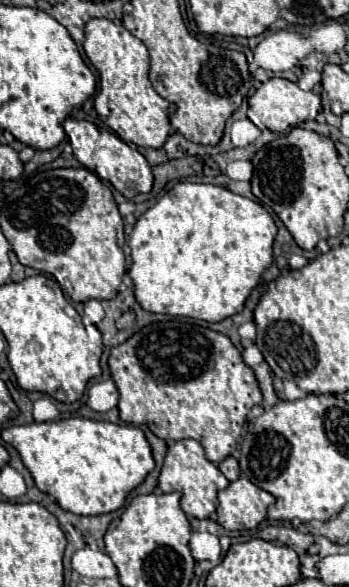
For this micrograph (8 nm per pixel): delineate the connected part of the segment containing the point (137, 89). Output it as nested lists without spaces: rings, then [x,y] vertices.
[[[93,18],[85,26],[83,48],[101,78],[101,88],[95,96],[95,110],[99,118],[125,142],[133,142],[135,146],[161,148],[169,136],[171,104],[153,90],[147,78],[149,52],[145,44],[123,26],[117,26],[107,18]]]

